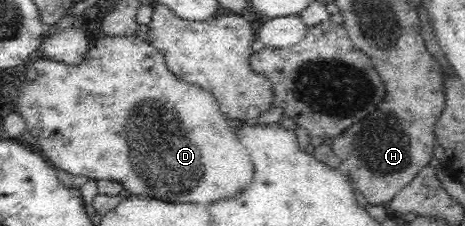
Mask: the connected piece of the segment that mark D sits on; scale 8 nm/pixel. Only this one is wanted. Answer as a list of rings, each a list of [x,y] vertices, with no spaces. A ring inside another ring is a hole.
[[[115,35],[113,37],[104,37],[103,40],[97,42],[97,46],[86,54],[85,60],[79,64],[70,66],[54,60],[39,60],[37,66],[39,78],[35,82],[25,82],[25,72],[21,72],[17,76],[17,82],[23,82],[21,94],[17,98],[17,112],[25,120],[27,124],[28,134],[31,134],[32,144],[39,149],[41,154],[60,172],[69,175],[81,174],[87,178],[98,180],[113,180],[120,182],[122,188],[129,190],[133,195],[145,195],[146,197],[163,201],[166,203],[195,203],[198,205],[209,204],[213,202],[213,198],[221,198],[221,194],[229,196],[237,196],[241,190],[245,190],[245,186],[249,186],[249,182],[253,180],[254,164],[249,157],[248,150],[241,144],[230,122],[224,118],[216,99],[207,91],[202,90],[195,83],[180,82],[176,76],[169,71],[166,59],[156,48],[147,44],[146,40],[135,40],[134,36]]]

